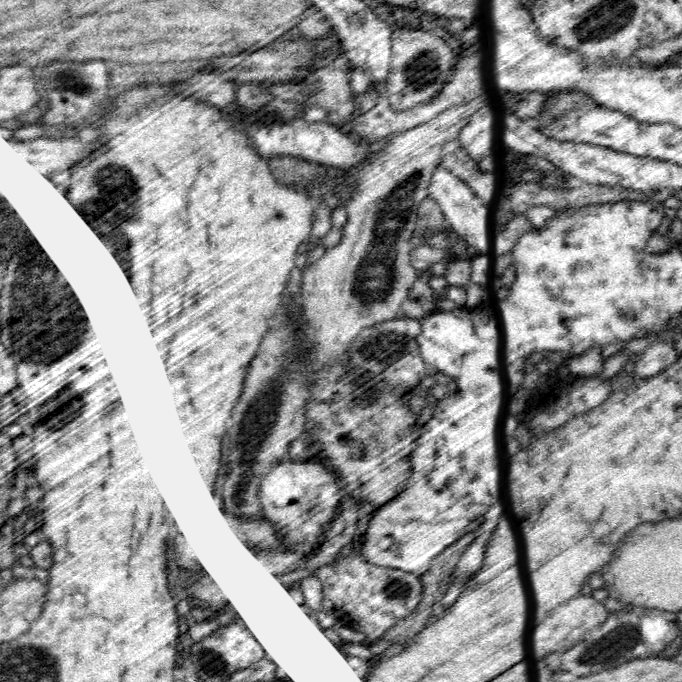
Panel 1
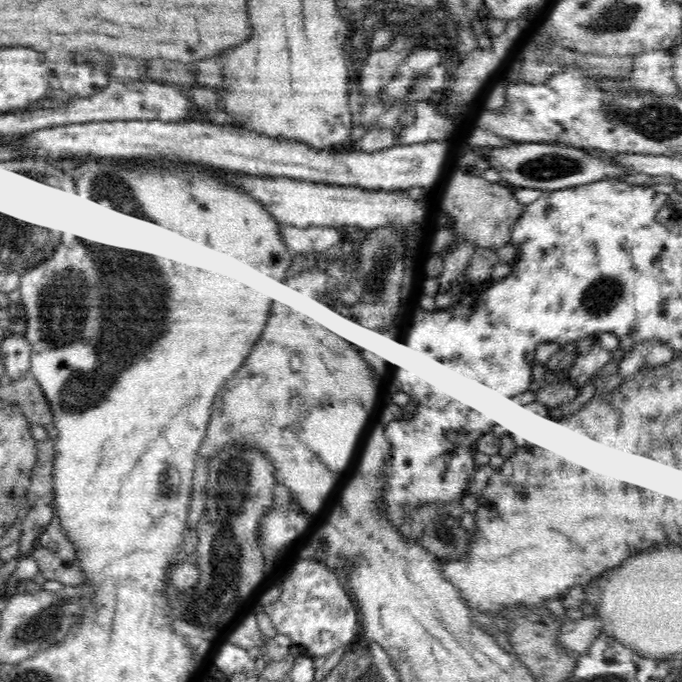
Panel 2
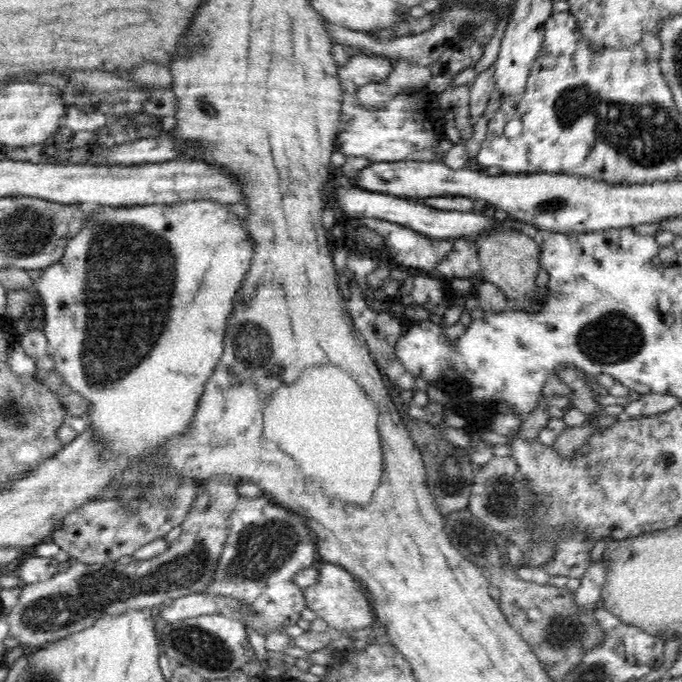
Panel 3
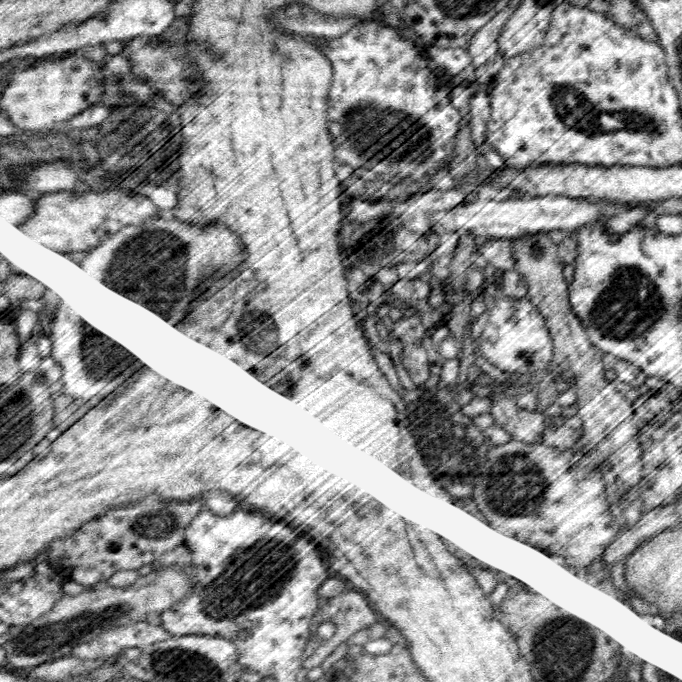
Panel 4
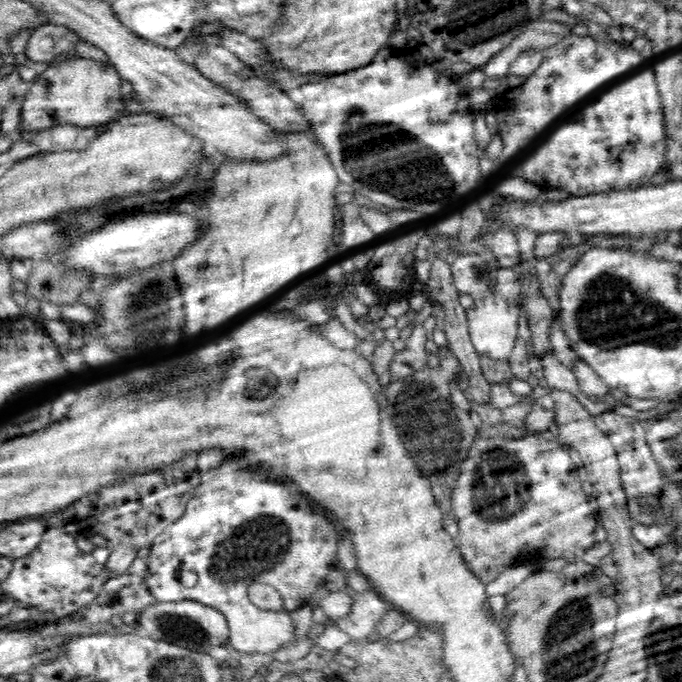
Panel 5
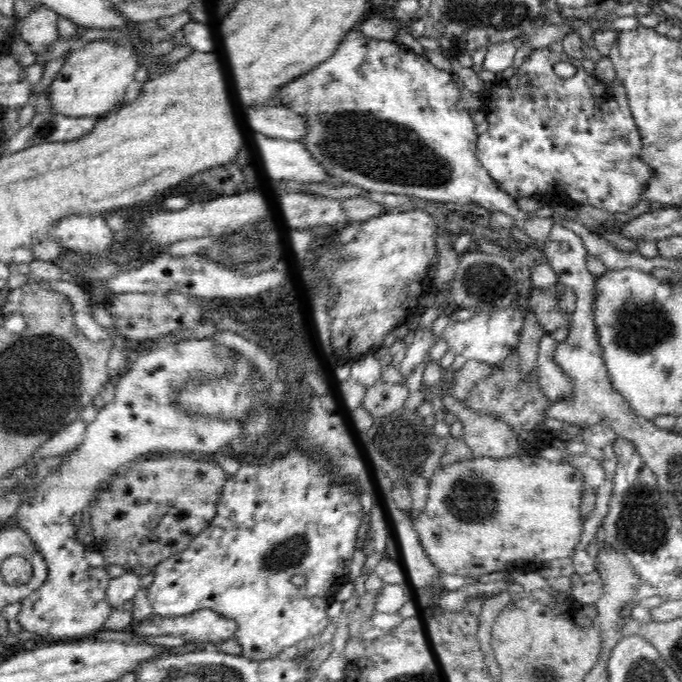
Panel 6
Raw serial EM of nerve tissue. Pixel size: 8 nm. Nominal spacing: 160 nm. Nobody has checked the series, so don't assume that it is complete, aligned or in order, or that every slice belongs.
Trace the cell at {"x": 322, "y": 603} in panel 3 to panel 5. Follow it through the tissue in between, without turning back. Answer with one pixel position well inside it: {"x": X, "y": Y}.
{"x": 367, "y": 607}

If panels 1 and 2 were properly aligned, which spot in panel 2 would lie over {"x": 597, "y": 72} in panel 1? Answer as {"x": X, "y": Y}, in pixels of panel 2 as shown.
{"x": 599, "y": 68}

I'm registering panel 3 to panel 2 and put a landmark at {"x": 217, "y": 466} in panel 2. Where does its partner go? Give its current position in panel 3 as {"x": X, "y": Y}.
{"x": 211, "y": 456}

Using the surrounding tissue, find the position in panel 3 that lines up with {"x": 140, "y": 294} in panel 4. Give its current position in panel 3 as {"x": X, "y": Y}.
{"x": 124, "y": 309}

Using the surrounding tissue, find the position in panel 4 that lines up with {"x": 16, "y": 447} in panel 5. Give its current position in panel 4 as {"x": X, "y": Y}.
{"x": 2, "y": 488}

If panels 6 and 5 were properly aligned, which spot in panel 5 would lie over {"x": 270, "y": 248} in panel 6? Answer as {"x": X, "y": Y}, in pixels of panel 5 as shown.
{"x": 264, "y": 273}

